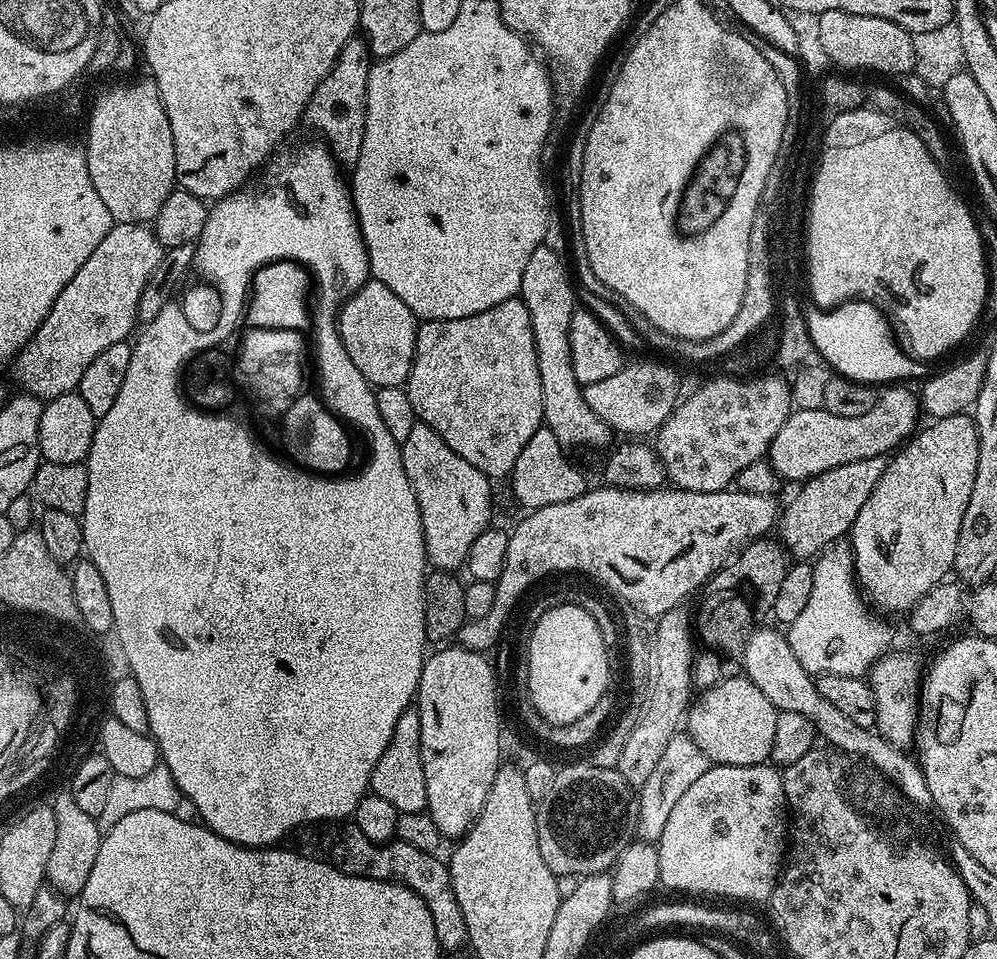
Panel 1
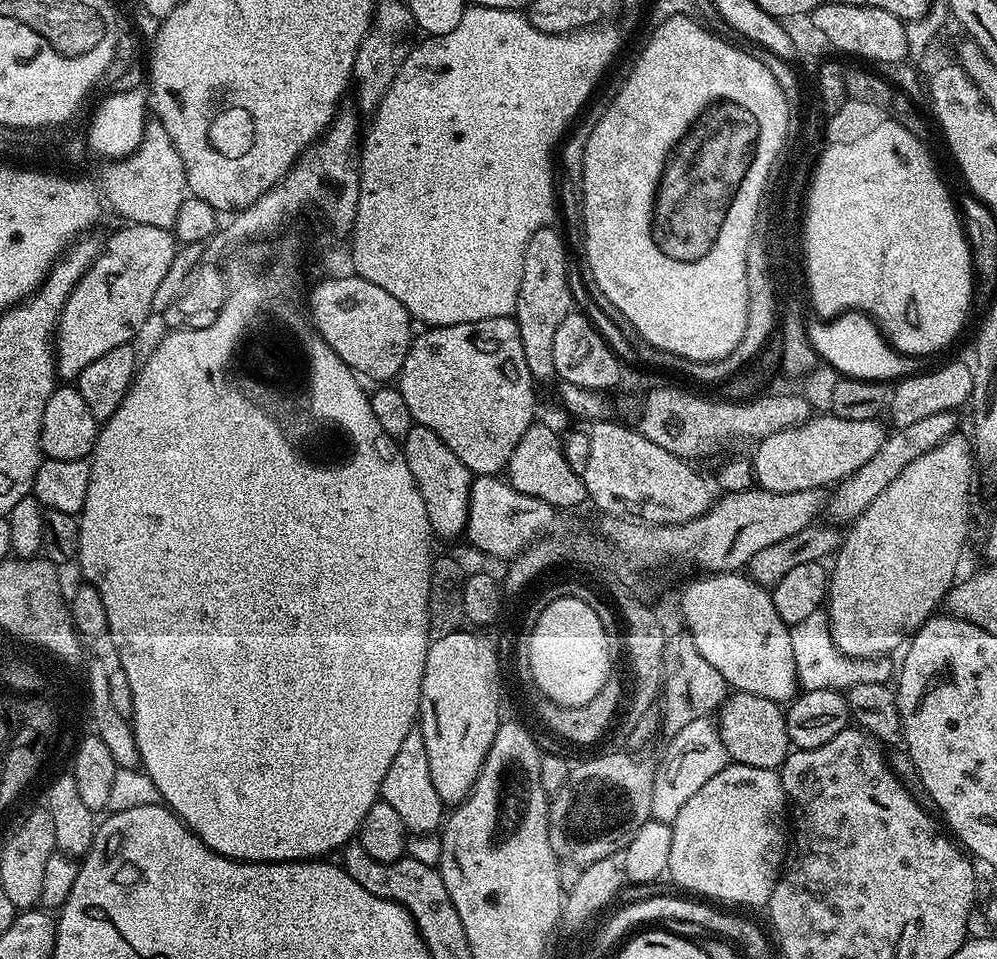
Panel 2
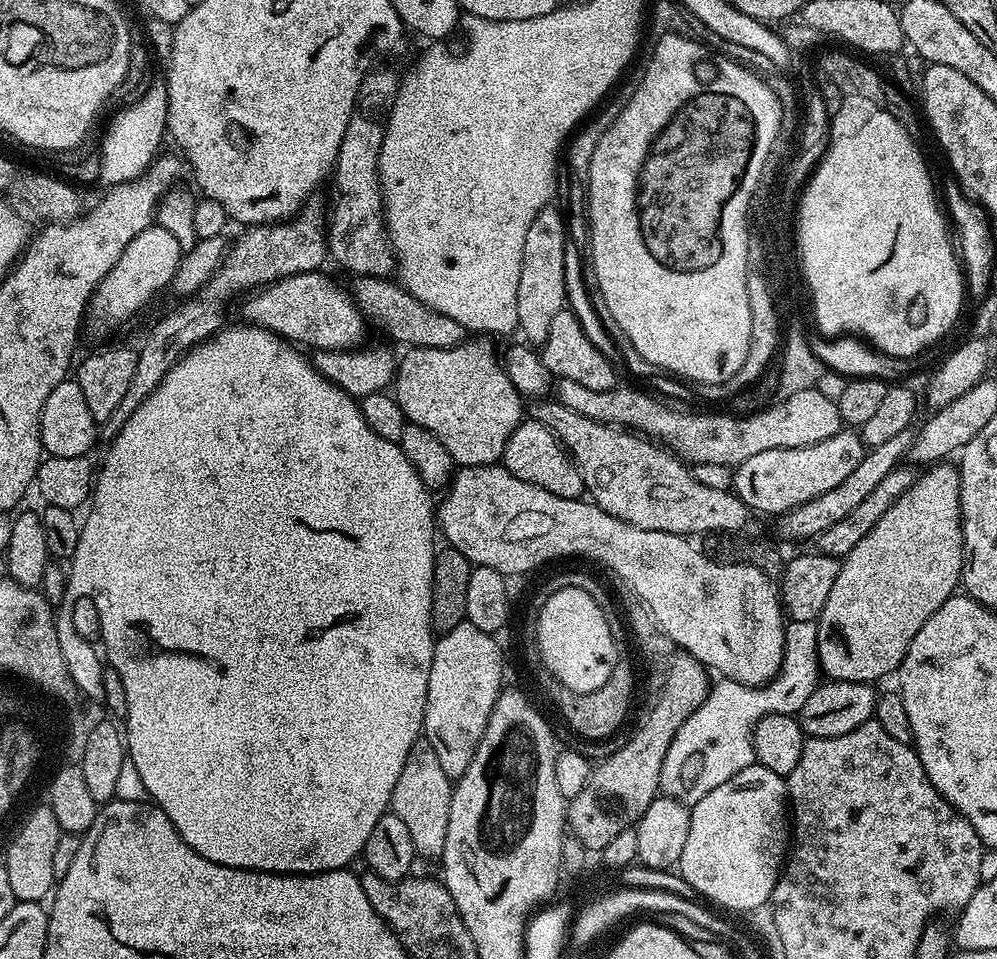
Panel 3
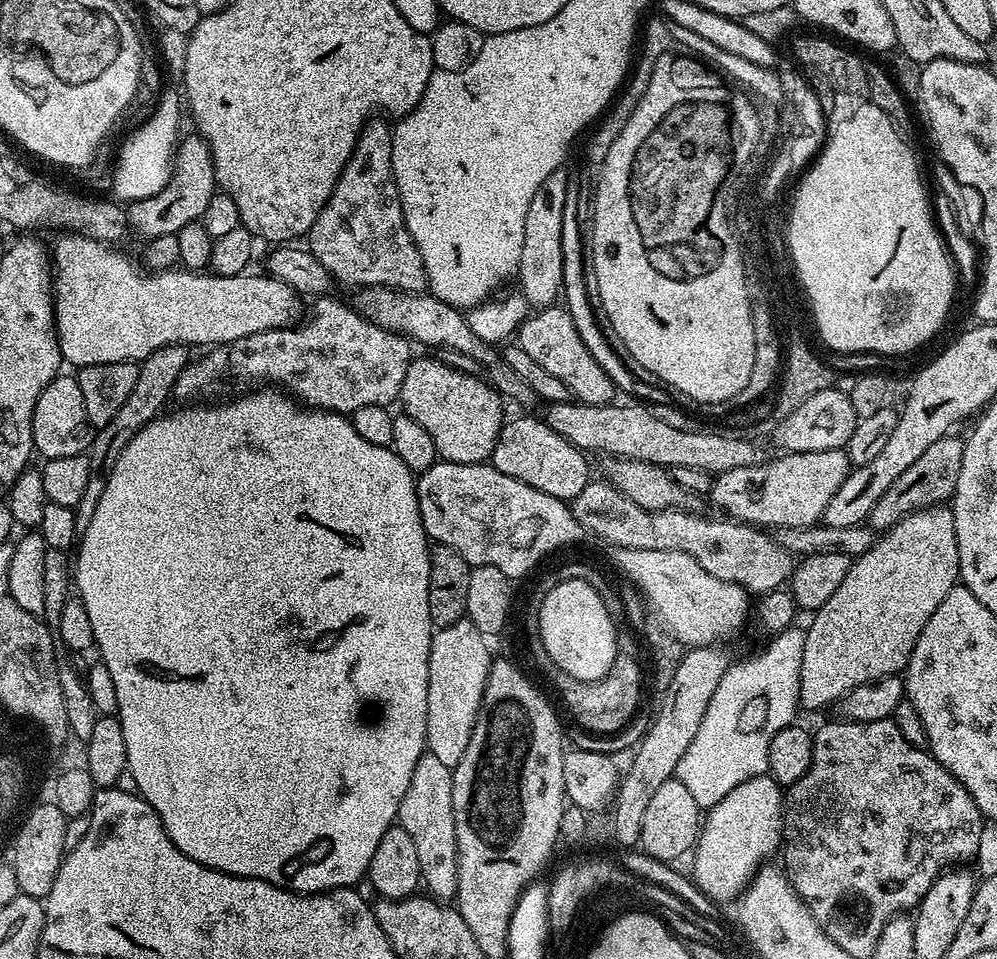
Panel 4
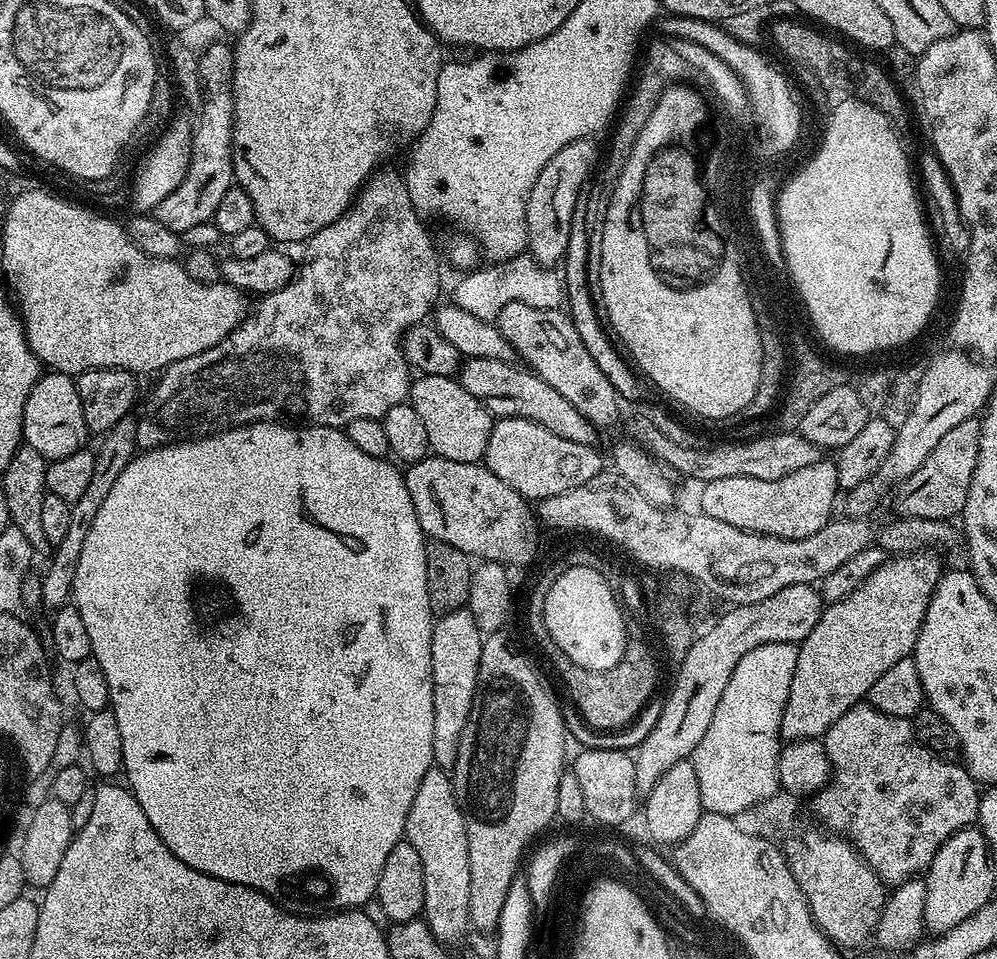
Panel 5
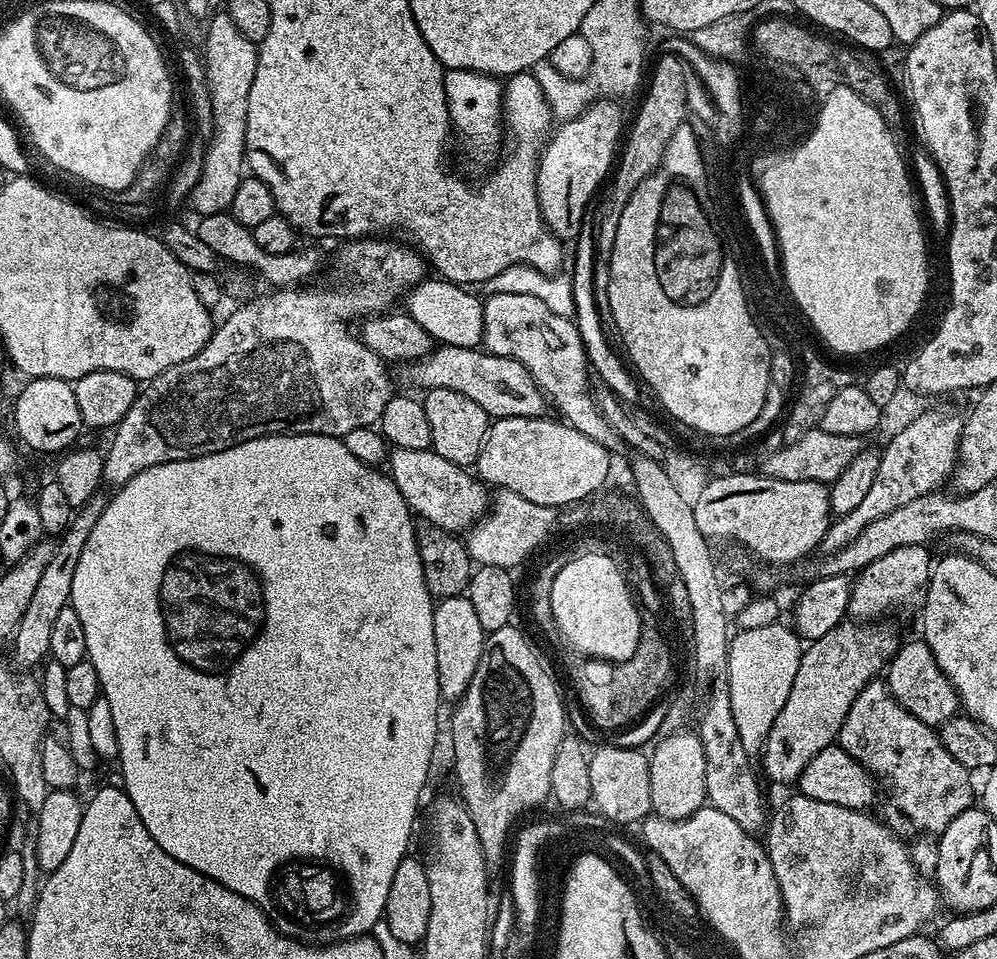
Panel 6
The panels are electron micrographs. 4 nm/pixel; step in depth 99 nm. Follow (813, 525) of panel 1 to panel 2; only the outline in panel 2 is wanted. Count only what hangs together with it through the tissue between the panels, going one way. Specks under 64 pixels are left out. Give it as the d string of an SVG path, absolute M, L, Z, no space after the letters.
M956 412L926 414L926 418L911 423L910 426L895 429L885 439L878 454L874 454L874 458L866 462L866 466L862 466L852 476L835 485L826 505L827 515L832 515L836 520L856 521L866 510L866 506L870 506L870 502L874 502L874 498L878 498L878 494L882 494L882 490L886 490L886 486L890 486L890 482L894 482L894 478L898 478L898 474L902 474L902 470L906 470L906 466L910 466L914 458L926 454L926 450L934 450L934 446L946 442L946 438L950 438L957 431L956 418Z

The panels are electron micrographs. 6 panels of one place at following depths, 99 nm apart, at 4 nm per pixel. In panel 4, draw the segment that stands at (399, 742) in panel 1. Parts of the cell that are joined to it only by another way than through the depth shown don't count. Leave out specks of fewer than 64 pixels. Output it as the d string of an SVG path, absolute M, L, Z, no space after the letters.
M425 751L414 766L406 798L400 803L399 827L410 834L414 851L418 853L418 870L427 895L441 902L455 901L458 890L458 834L454 830L454 798L452 797L452 769L434 754Z

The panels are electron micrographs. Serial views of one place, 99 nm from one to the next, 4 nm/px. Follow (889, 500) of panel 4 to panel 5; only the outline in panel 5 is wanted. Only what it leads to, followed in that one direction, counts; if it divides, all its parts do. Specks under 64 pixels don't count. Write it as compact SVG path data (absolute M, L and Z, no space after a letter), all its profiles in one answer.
M973 418L954 426L954 430L947 432L938 441L938 446L930 450L930 458L926 458L914 474L899 483L895 489L894 504L901 517L951 521L952 516L959 517L963 513L966 494L970 494L970 482L978 462L980 425L981 421Z

